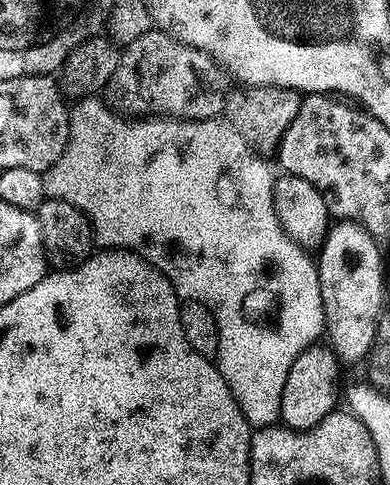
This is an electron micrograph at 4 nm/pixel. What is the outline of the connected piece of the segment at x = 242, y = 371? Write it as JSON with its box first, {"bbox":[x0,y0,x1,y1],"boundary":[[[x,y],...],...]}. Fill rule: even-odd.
{"bbox":[43,95,324,430],"boundary":[[[88,95],[76,100],[70,106],[71,130],[67,136],[67,146],[63,154],[43,174],[43,192],[48,198],[64,200],[80,210],[86,220],[91,222],[91,232],[100,246],[108,249],[126,249],[143,257],[154,268],[161,270],[169,279],[169,283],[183,301],[205,303],[209,311],[217,319],[219,328],[219,356],[217,364],[219,373],[225,379],[229,391],[233,391],[233,399],[237,399],[237,407],[241,407],[241,415],[250,423],[252,430],[263,429],[280,420],[279,396],[285,387],[285,379],[289,375],[289,367],[301,351],[316,344],[324,336],[323,300],[319,286],[319,271],[312,254],[292,241],[290,235],[283,230],[275,214],[275,177],[266,165],[264,158],[251,148],[250,143],[231,126],[230,120],[209,117],[206,121],[188,121],[186,119],[124,119],[113,117],[105,109],[100,98]]]}

